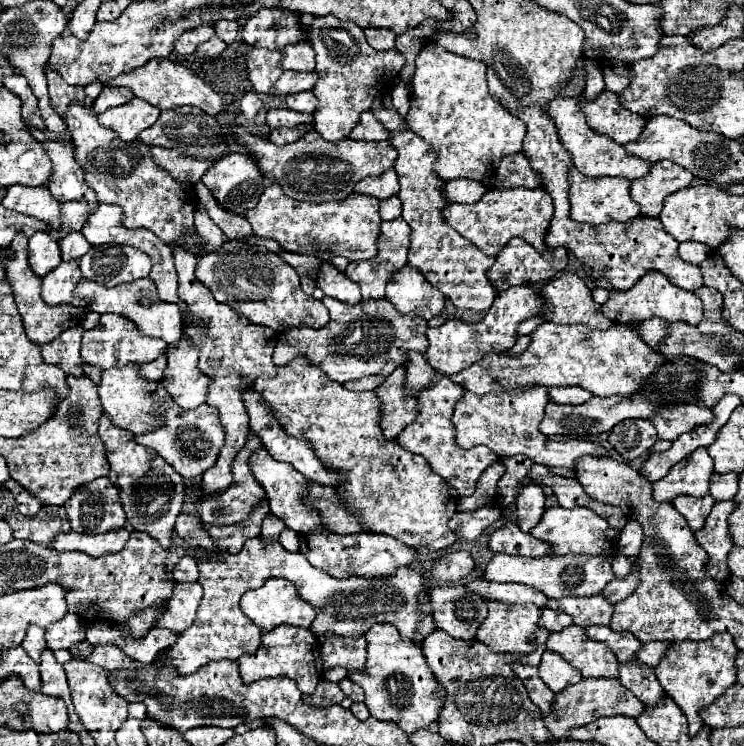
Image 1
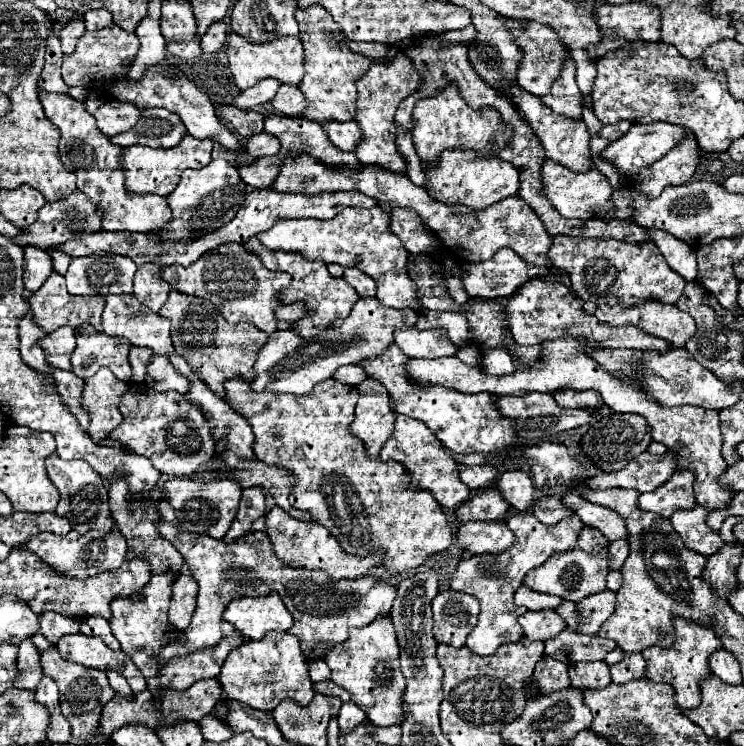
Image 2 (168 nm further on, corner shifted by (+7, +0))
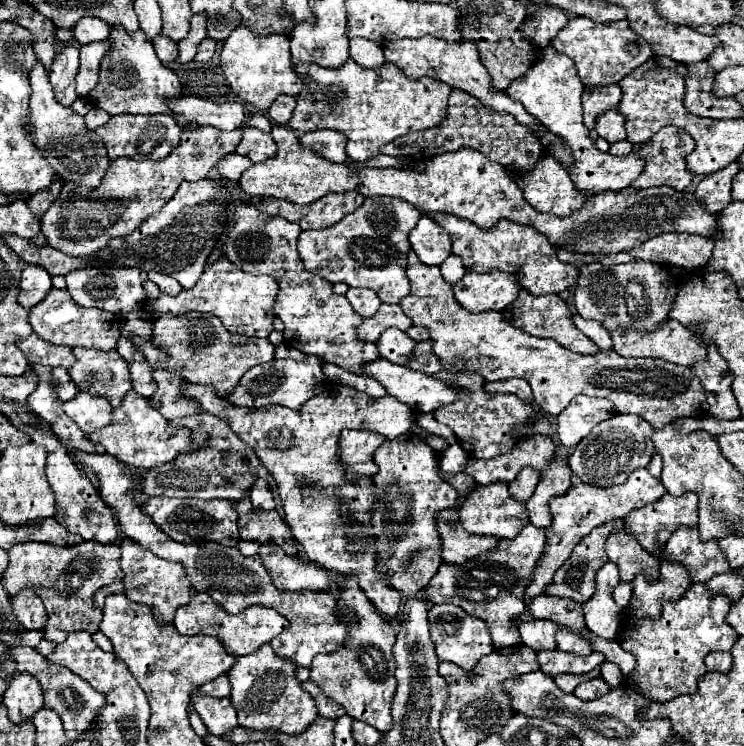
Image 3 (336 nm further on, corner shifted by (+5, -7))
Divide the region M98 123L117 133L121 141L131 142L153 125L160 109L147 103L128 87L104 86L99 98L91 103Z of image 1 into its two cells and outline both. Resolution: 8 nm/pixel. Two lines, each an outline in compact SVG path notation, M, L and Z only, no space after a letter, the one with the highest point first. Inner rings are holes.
M104 86L99 98L91 103L95 114L101 114L109 107L119 106L135 98L135 92L128 87Z
M139 97L119 106L109 107L98 114L98 123L117 133L121 141L131 142L137 135L153 125L160 115L160 109Z

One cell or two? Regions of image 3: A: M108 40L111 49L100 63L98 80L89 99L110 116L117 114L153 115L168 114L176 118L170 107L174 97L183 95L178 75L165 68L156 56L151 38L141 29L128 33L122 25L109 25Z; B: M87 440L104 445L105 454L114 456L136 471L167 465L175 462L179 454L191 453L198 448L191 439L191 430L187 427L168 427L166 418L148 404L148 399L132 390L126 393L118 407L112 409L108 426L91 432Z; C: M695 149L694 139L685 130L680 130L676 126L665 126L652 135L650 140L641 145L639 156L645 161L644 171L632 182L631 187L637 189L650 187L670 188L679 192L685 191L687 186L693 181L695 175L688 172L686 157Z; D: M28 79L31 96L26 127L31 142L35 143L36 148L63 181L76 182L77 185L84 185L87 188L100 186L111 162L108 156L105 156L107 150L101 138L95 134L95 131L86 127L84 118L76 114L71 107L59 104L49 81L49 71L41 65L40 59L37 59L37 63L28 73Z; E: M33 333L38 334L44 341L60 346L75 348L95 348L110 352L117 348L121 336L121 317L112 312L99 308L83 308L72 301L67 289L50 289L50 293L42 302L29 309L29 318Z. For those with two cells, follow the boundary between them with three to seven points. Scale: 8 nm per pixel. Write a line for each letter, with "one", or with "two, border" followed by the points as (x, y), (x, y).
A: one
B: one
C: one
D: one
E: one

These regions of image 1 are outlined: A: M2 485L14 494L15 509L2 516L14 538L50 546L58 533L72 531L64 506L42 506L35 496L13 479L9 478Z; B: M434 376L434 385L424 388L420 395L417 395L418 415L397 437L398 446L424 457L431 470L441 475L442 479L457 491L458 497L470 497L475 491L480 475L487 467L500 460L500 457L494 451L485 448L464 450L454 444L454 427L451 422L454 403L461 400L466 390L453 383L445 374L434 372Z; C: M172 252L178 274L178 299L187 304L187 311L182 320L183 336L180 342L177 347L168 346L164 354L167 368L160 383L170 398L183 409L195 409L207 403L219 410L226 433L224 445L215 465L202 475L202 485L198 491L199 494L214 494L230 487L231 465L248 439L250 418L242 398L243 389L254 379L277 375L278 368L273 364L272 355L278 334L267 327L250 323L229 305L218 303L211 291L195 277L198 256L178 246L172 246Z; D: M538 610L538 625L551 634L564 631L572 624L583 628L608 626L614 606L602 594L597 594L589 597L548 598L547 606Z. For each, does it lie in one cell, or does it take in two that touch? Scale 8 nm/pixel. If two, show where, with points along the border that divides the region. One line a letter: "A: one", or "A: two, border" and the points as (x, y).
A: two, border (42, 506), (31, 515), (22, 514), (14, 509)
B: one
C: two, border (184, 335), (186, 340), (198, 351), (197, 369), (209, 382), (206, 402)
D: two, border (546, 607), (565, 612), (572, 618), (574, 623)

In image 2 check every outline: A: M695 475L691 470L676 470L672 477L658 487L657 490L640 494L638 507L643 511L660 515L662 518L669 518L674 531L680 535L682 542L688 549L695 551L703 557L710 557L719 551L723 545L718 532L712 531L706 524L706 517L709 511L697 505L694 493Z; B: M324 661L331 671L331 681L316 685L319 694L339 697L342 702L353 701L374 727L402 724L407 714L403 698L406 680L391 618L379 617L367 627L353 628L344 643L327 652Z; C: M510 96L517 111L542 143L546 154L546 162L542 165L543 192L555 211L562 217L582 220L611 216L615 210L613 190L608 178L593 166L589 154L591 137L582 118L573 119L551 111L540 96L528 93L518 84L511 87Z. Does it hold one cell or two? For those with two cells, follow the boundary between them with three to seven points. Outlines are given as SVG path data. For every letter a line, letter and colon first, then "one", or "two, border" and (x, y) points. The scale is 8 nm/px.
A: two, border (696, 505), (689, 509), (678, 509), (669, 518)
B: two, border (331, 681), (333, 680), (341, 686), (350, 696), (351, 700)
C: two, border (546, 158), (559, 162), (574, 172), (585, 171), (593, 166)

